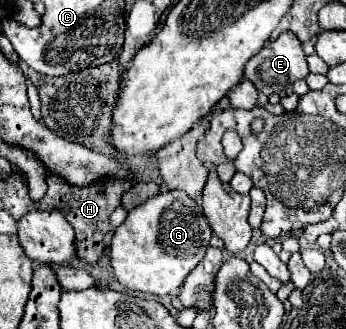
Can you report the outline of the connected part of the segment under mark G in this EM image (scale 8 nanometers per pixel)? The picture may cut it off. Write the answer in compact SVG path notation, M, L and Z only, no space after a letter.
M180 189L162 191L154 199L132 209L126 221L114 231L110 245L110 265L116 279L132 291L166 297L176 291L186 275L202 261L212 229L196 201Z

